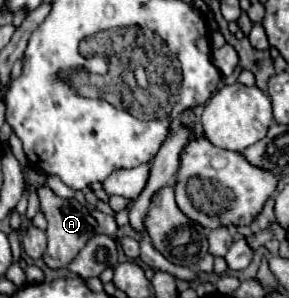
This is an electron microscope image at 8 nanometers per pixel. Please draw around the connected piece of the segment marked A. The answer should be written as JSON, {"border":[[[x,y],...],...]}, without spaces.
{"border":[[[41,183],[37,187],[37,195],[39,195],[39,205],[41,205],[41,213],[47,219],[47,251],[43,253],[43,261],[47,263],[47,267],[51,269],[65,269],[69,267],[69,263],[77,257],[77,253],[81,251],[81,247],[93,237],[93,235],[113,235],[113,231],[117,231],[117,223],[111,215],[105,215],[101,211],[97,211],[91,205],[83,205],[77,199],[61,199],[57,197],[45,183]]]}

